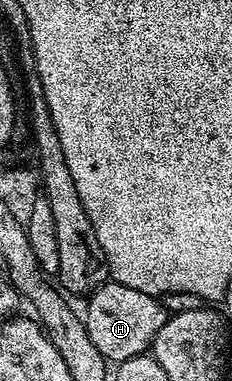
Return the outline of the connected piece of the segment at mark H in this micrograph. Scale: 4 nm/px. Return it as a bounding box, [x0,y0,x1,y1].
[82,280,169,364]

